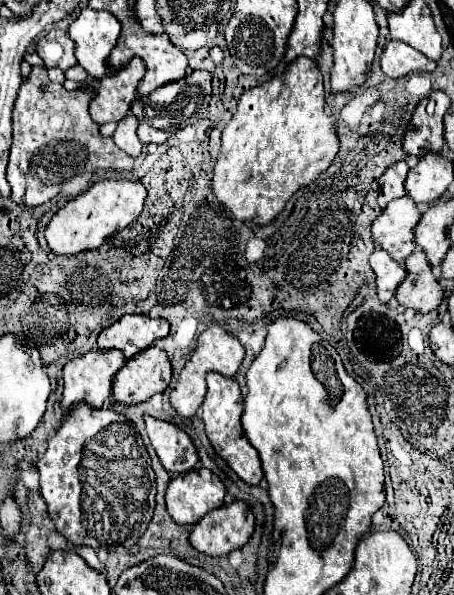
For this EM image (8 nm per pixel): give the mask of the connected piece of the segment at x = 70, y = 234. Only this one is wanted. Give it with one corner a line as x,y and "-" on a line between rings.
97,180
87,192
69,200
47,224
45,238
53,254
79,254
99,248
113,232
127,228
139,218
147,198
145,186
137,180

